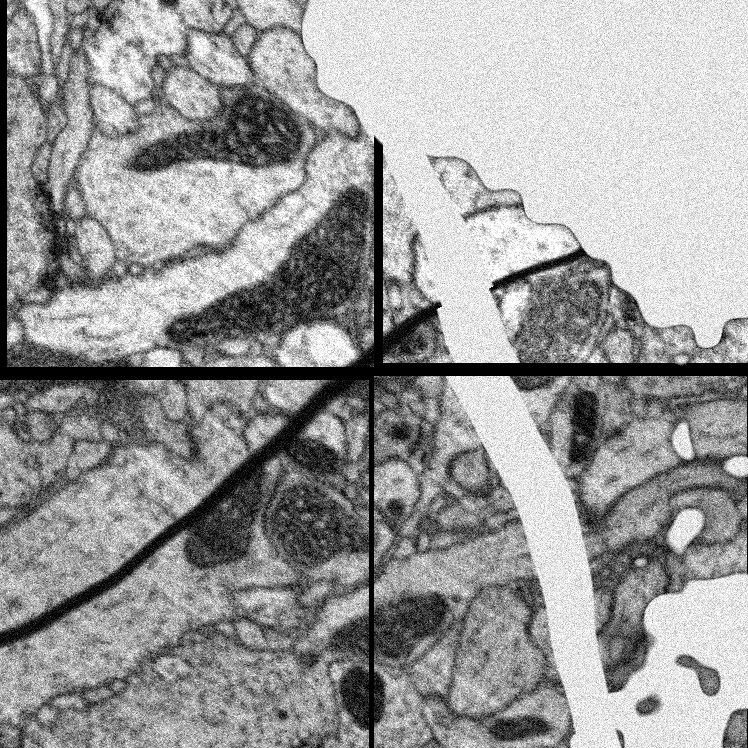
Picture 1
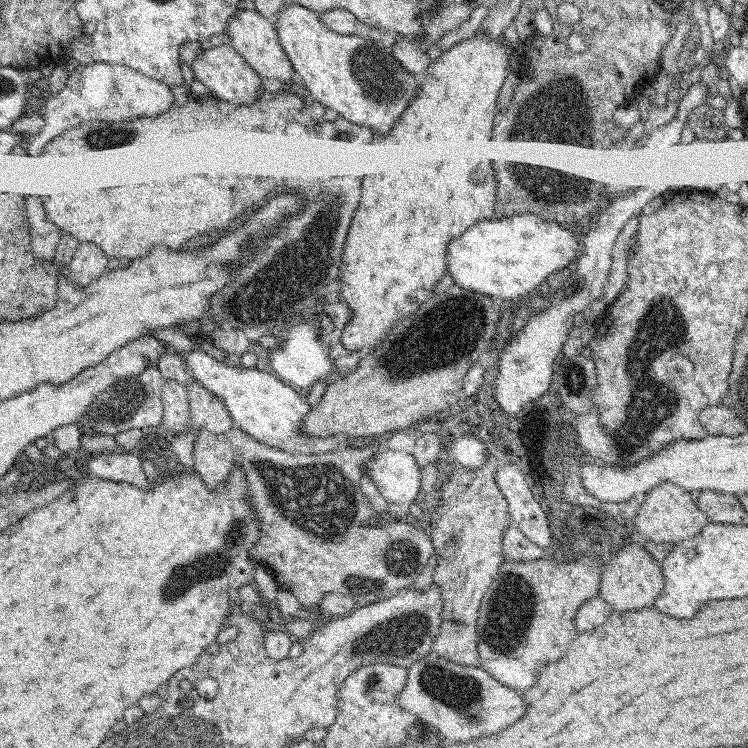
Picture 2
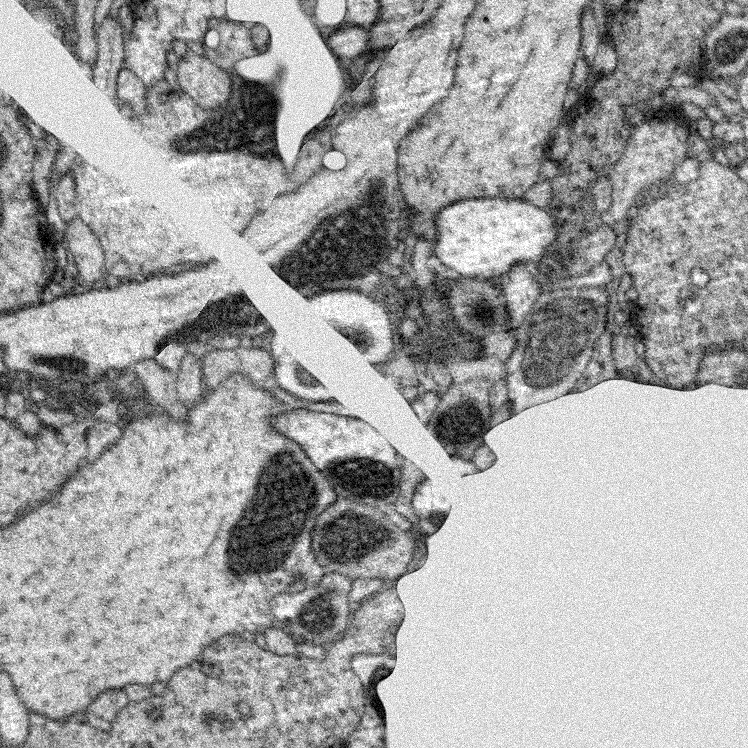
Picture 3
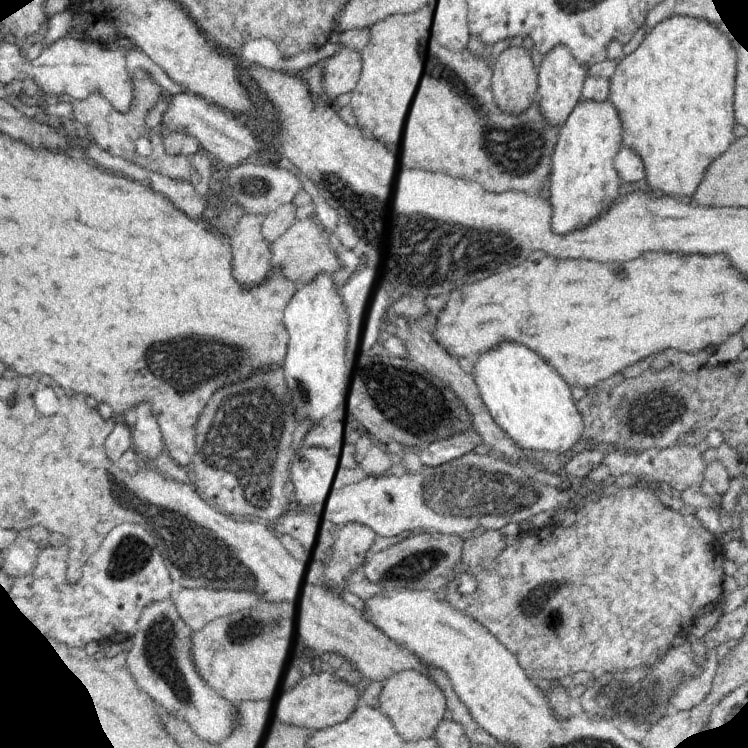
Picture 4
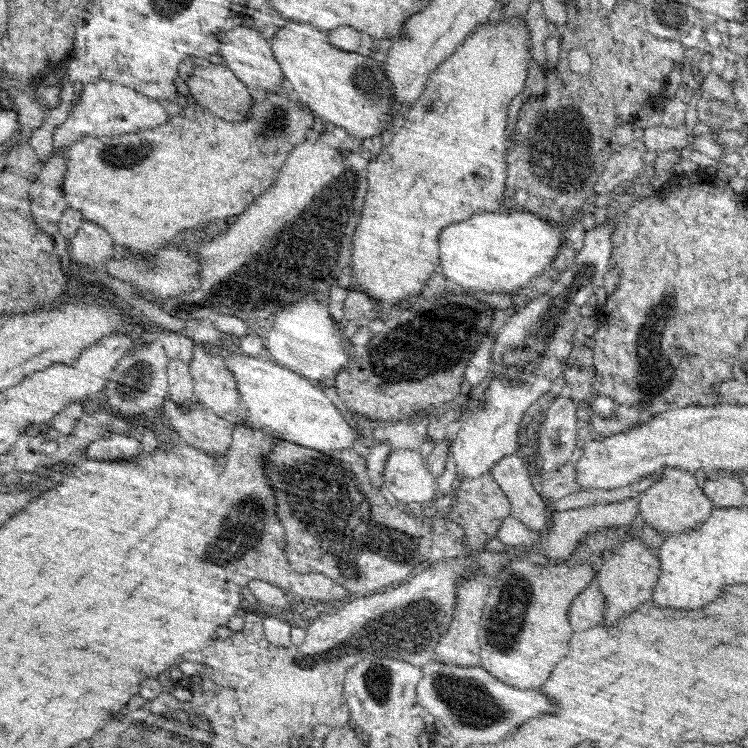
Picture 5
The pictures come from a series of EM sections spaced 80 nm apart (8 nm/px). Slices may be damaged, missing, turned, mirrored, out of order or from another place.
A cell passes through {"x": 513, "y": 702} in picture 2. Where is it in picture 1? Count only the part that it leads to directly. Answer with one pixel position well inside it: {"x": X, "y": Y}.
{"x": 535, "y": 724}

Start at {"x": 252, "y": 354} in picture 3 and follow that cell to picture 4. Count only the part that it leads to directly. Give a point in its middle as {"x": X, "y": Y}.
{"x": 302, "y": 252}

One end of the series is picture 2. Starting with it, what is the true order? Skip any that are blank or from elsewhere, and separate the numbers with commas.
2, 5, 4, 1, 3

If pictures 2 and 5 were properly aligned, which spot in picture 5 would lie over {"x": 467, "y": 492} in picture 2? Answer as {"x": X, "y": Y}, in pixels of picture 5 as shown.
{"x": 467, "y": 486}

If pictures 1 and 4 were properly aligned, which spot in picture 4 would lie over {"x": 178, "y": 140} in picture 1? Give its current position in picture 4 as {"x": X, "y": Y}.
{"x": 464, "y": 84}

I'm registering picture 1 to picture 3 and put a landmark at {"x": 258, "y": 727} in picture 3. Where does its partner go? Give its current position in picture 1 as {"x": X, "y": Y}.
{"x": 232, "y": 726}

